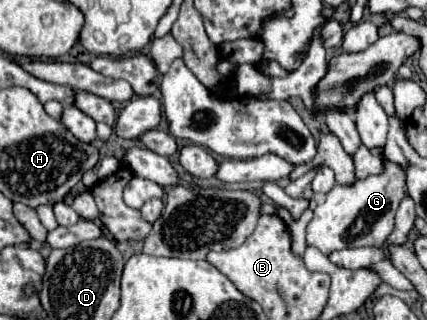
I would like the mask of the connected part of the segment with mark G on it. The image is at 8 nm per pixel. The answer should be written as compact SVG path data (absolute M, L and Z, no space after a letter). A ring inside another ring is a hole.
M383 159L383 173L357 179L353 185L335 185L327 193L307 225L307 245L315 245L325 255L345 247L381 247L395 227L395 213L405 197L409 197L407 169ZM359 219L361 225L357 223ZM355 225L359 225L359 229L353 229Z

